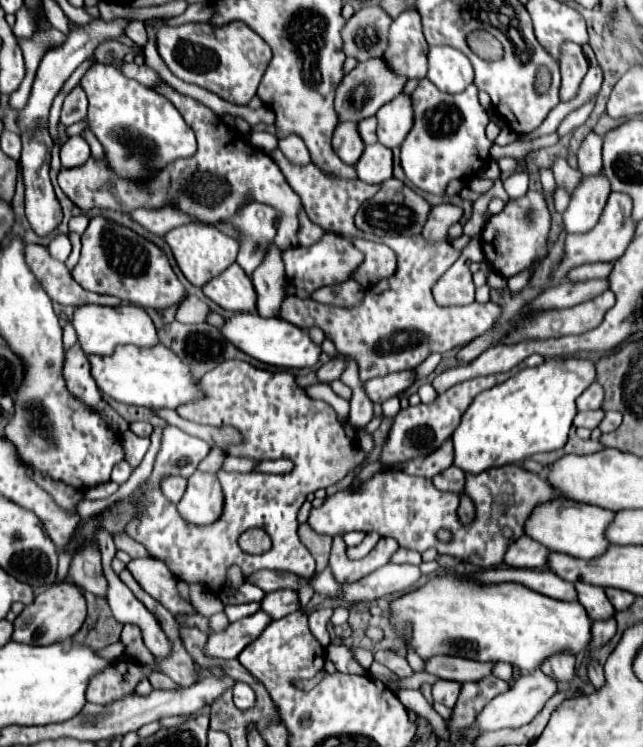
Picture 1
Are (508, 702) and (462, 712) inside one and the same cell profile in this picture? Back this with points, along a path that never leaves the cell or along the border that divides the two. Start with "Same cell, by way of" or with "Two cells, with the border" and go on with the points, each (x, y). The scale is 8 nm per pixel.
Two cells, with the border (473, 727), (480, 712), (496, 696), (507, 692), (511, 688), (511, 684)

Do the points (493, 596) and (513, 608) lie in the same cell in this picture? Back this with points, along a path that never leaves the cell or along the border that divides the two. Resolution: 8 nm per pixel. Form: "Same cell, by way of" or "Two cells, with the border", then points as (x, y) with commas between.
Same cell, by way of (503, 605)

